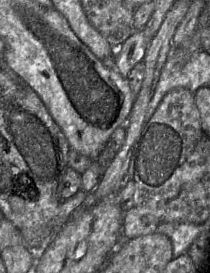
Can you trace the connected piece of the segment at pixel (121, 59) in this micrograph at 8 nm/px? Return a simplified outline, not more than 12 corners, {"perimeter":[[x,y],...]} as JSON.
{"perimeter":[[142,30],[114,52],[114,67],[127,78],[145,57],[151,39]]}

